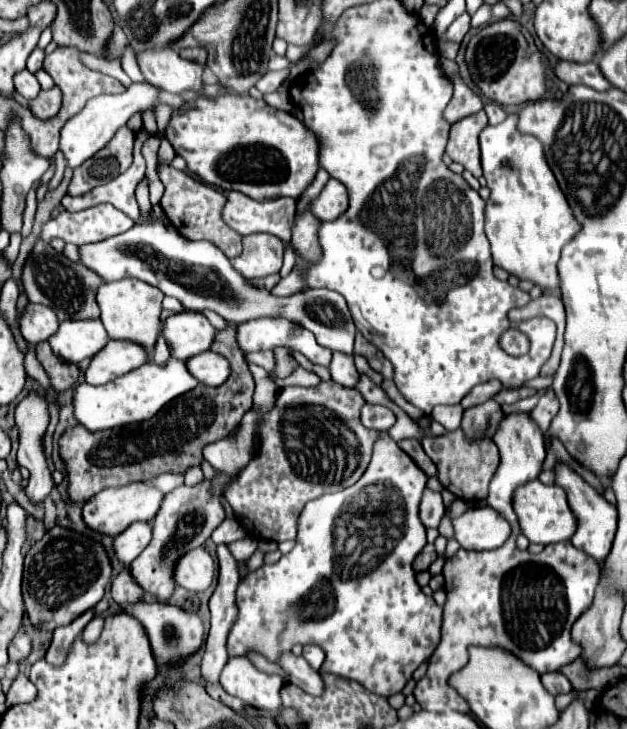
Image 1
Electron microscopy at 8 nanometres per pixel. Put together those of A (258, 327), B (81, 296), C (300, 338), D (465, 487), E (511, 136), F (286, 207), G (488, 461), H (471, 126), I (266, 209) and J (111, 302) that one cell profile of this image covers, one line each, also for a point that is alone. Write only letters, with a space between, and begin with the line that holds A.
A C
B
D G
E
F I
H
J

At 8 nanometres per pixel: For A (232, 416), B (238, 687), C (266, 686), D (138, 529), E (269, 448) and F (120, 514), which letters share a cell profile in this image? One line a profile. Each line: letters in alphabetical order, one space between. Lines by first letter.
A
B C
D
E
F

